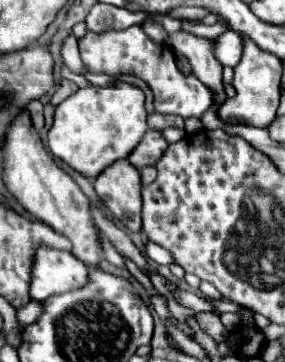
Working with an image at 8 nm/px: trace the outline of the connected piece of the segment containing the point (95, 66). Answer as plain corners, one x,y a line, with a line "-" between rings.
130,26
126,30
110,30
104,34
94,34
88,32
80,42
80,56
88,72
96,74
108,74
108,76
118,76
118,74
134,74
142,78
154,92
154,108
160,114
176,114
182,118
196,116
200,118
210,106
212,106
212,90
208,86
202,86
202,82
194,76
188,74
184,76
174,60
174,52
170,50
168,44
158,44
150,40
142,26

